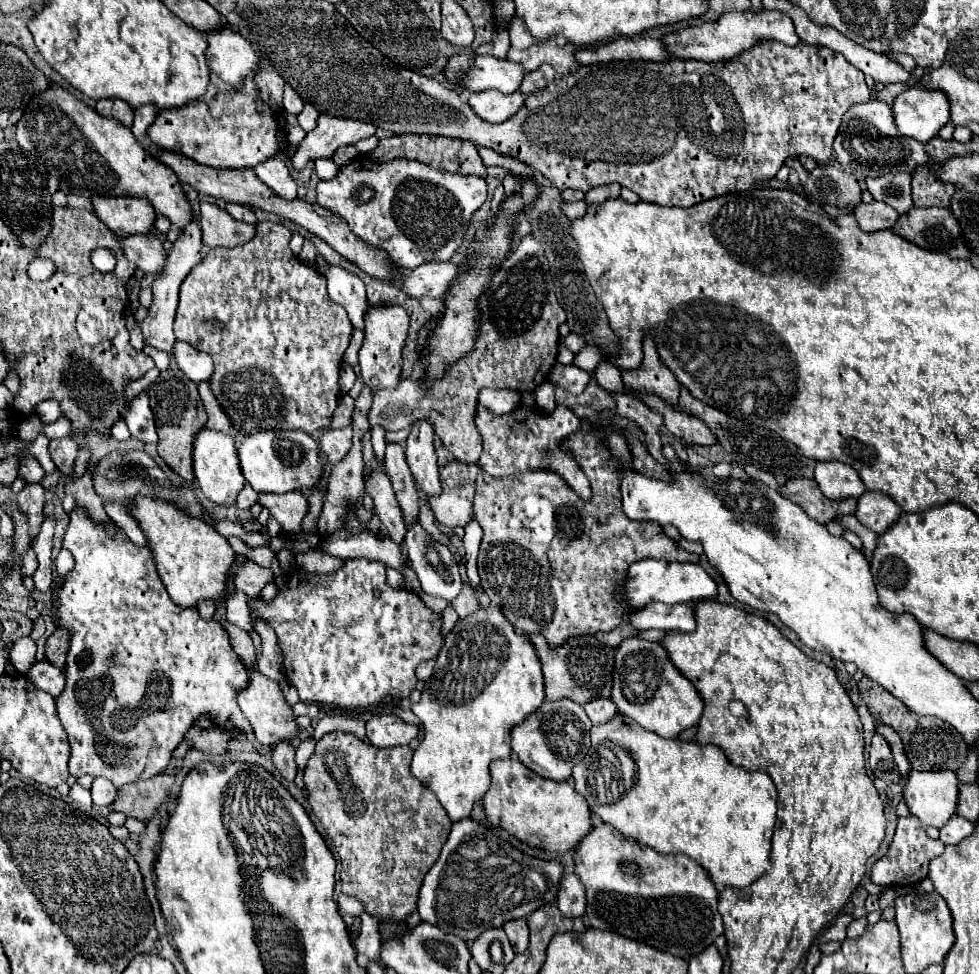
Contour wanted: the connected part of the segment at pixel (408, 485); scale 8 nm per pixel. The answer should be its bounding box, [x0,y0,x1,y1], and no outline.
[386,443,418,527]

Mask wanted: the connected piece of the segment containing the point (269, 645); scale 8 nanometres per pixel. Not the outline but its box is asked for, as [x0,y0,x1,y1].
[256,621,284,681]

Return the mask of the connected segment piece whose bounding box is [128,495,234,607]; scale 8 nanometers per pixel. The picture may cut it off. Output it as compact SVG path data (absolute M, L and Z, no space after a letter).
M134 495L128 505L128 513L148 539L148 549L152 553L158 577L174 603L182 607L196 607L200 599L218 599L226 593L226 579L234 561L234 551L222 535L218 535L204 521L190 517L186 511L164 499L158 501L152 497Z

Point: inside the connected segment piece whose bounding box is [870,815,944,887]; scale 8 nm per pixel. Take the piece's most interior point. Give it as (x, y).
(906, 863)

